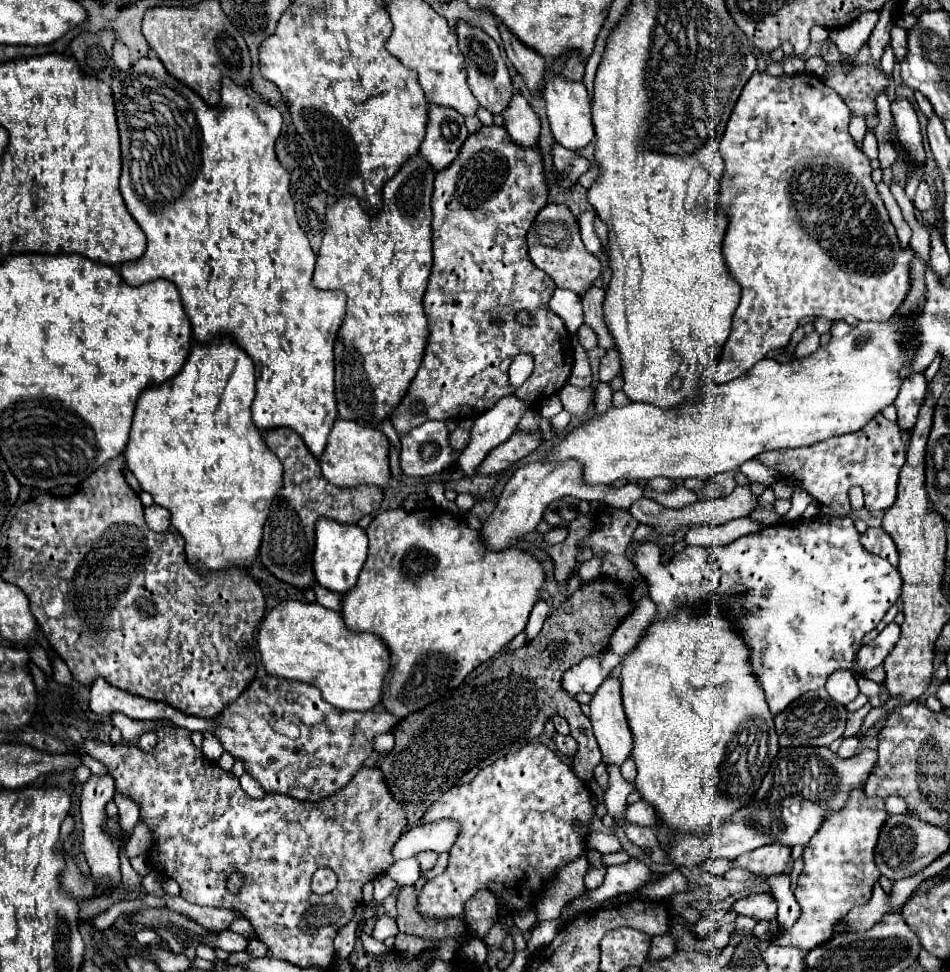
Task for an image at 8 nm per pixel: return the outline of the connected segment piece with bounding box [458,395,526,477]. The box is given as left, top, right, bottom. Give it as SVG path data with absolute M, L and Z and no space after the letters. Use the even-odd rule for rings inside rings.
M508 395L474 421L470 441L458 455L458 465L468 477L474 475L474 469L494 447L514 433L524 409L526 405L516 395Z

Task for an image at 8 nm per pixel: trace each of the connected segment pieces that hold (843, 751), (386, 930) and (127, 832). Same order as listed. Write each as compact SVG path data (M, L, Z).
M856 733L856 735L852 735L852 737L848 737L848 739L844 739L844 743L840 745L840 749L836 751L840 757L852 757L854 753L856 753L856 749L860 747L860 743L864 741L864 737L866 735L862 735L862 733Z
M382 915L382 917L376 919L376 925L374 925L374 931L372 931L370 937L378 939L378 941L384 941L386 937L390 937L390 933L392 933L390 929L396 929L396 921L386 917L386 915Z
M118 793L114 795L114 803L118 805L118 811L120 811L120 831L124 837L130 837L138 823L138 805Z

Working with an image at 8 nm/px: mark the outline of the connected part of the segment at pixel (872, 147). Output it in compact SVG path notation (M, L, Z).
M868 131L864 141L862 141L862 153L868 157L868 159L876 159L878 157L878 143L876 143L876 135L874 131Z

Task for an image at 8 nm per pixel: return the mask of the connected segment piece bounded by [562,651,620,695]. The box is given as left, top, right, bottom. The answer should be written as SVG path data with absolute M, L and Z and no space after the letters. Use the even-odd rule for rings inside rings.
M606 651L596 657L586 657L572 669L564 673L564 689L572 695L578 693L590 693L594 695L600 683L610 677L612 669L620 663L620 657L616 657L612 651Z

